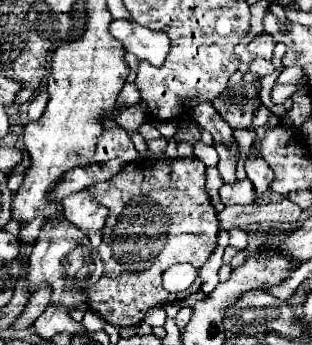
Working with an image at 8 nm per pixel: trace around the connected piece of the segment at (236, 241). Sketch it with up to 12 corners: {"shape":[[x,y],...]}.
{"shape":[[246,229],[230,231],[230,245],[236,249],[248,249]]}

